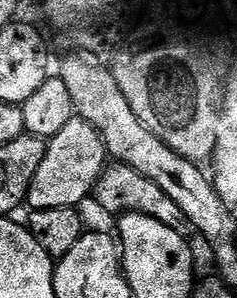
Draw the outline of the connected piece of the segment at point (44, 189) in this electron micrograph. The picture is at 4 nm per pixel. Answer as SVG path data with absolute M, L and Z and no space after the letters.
M74 117L54 138L49 139L44 160L36 168L36 176L26 193L26 202L30 210L48 208L78 208L85 198L94 193L94 185L100 180L108 165L106 145L100 140L96 128L83 118Z

